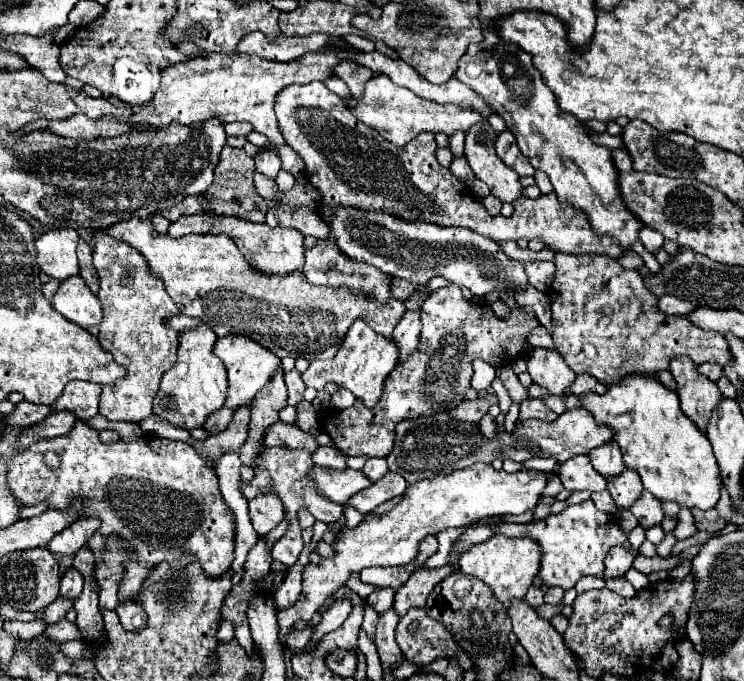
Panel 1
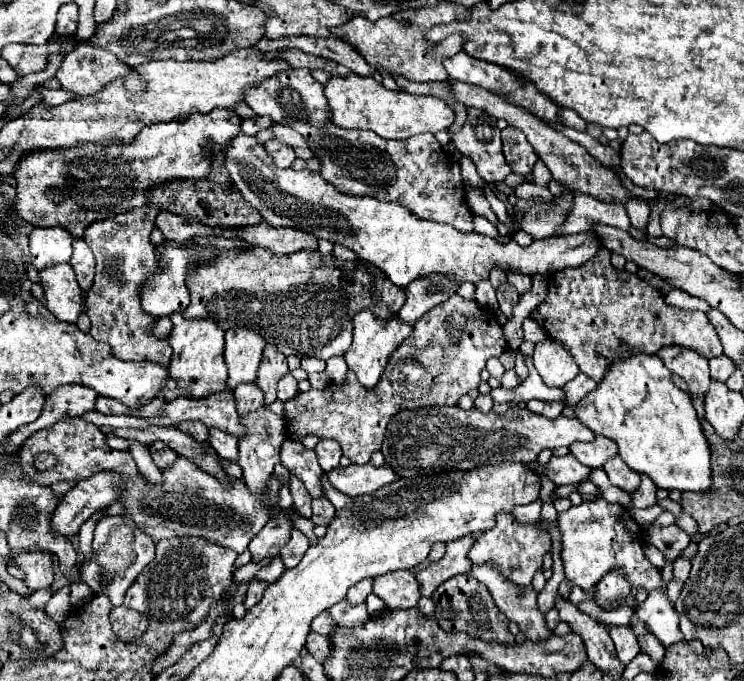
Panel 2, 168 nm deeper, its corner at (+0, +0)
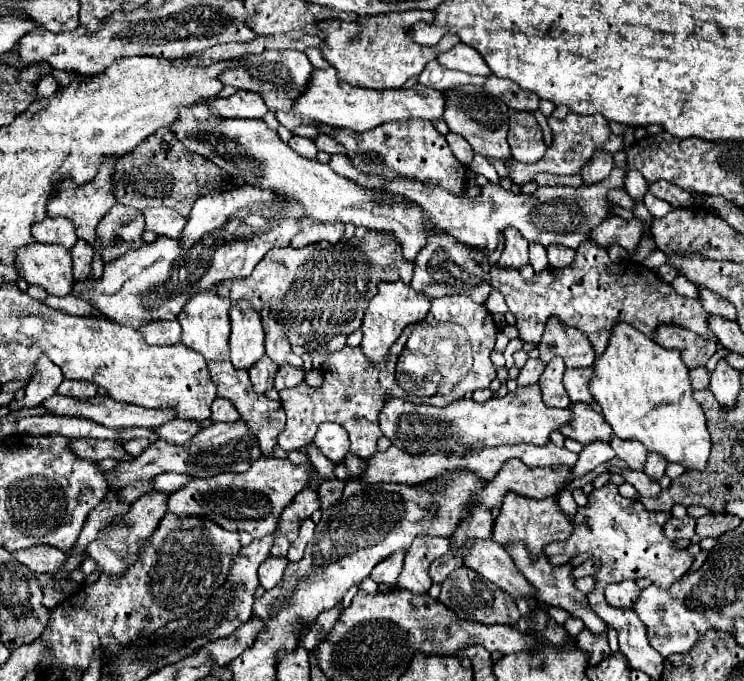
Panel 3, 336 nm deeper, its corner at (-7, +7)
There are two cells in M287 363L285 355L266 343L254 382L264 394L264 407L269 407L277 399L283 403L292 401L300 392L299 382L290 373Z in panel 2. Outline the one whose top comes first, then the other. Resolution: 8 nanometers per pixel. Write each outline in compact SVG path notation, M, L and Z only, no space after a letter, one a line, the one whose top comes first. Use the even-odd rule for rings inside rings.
M266 343L257 374L257 384L264 394L264 407L277 400L277 386L285 374L290 373L287 358L275 346Z
M288 373L281 378L277 386L277 398L278 400L285 402L292 401L300 392L298 388L299 382L295 380L293 374Z

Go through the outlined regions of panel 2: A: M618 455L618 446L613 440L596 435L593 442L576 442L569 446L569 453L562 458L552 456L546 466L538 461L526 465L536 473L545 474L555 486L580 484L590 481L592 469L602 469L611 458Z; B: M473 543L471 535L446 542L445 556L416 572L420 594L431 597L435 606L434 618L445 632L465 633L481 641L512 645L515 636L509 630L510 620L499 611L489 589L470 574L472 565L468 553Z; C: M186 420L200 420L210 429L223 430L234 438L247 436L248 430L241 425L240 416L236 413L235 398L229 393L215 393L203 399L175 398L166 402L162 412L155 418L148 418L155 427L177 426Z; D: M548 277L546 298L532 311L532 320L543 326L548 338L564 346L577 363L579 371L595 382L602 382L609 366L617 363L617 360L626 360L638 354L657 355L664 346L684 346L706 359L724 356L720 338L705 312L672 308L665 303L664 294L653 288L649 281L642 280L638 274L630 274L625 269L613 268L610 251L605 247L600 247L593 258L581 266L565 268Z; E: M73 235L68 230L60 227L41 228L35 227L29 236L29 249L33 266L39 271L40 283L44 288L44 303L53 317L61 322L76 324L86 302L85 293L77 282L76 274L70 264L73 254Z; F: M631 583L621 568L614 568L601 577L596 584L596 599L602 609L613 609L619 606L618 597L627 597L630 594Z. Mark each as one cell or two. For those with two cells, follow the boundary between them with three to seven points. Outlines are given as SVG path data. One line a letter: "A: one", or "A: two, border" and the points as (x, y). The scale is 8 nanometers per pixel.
A: two, border (569, 451), (580, 460), (591, 469)
B: two, border (469, 573), (450, 577), (431, 596)
C: one
D: one
E: two, border (69, 263), (62, 262), (39, 271)
F: one

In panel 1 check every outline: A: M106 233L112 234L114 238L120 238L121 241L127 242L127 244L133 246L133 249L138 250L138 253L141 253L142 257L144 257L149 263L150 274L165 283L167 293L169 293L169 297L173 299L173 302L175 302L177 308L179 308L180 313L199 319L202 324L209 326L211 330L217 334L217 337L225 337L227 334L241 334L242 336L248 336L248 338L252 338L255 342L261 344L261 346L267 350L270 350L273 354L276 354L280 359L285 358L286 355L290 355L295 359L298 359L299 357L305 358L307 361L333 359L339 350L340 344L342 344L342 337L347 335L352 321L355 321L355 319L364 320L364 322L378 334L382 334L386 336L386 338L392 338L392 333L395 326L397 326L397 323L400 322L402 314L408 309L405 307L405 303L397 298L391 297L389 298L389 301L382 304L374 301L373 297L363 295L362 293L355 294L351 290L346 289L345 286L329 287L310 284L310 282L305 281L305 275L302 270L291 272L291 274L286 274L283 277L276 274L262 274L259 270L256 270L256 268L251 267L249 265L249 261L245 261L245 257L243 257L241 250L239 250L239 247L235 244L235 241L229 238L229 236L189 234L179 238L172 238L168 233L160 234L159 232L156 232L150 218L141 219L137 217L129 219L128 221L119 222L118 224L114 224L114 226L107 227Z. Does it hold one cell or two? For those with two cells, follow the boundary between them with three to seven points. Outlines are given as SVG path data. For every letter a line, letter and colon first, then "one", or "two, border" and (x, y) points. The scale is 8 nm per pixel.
A: one

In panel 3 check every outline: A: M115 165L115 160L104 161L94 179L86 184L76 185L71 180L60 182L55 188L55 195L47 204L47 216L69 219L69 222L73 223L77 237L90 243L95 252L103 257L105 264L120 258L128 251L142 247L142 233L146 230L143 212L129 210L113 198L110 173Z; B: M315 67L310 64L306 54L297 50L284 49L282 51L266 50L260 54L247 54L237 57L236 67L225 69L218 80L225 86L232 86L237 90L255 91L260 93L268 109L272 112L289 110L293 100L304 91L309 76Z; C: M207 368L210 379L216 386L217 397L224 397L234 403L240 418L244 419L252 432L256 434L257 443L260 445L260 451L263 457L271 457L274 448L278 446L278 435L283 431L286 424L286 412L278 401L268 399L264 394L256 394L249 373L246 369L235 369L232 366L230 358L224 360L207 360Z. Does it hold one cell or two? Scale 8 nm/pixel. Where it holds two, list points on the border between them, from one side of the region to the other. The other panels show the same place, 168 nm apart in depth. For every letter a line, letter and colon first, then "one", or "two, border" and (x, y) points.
A: two, border (117, 202), (97, 223), (96, 238), (93, 246)
B: one
C: one

